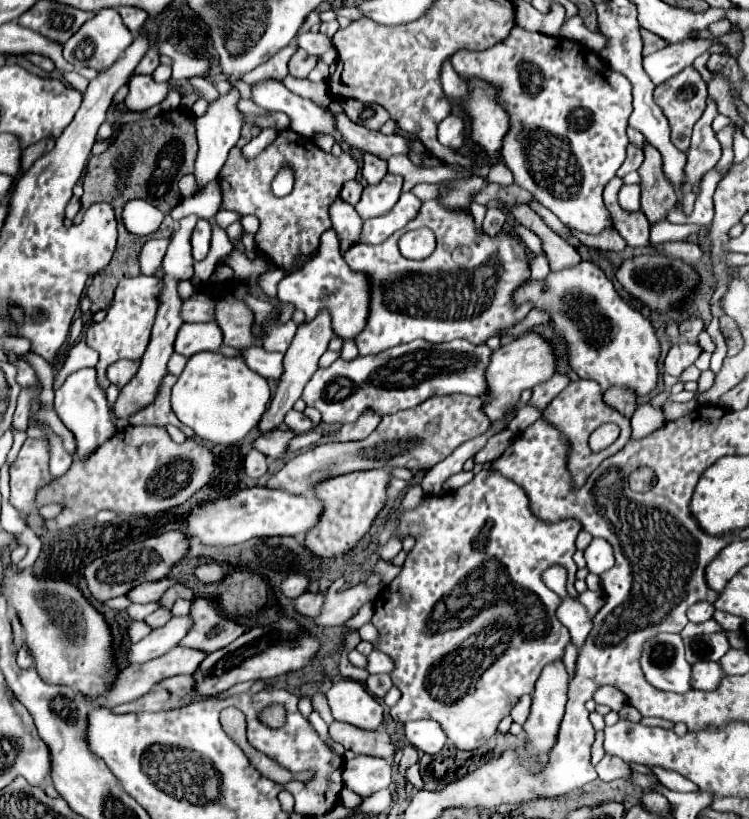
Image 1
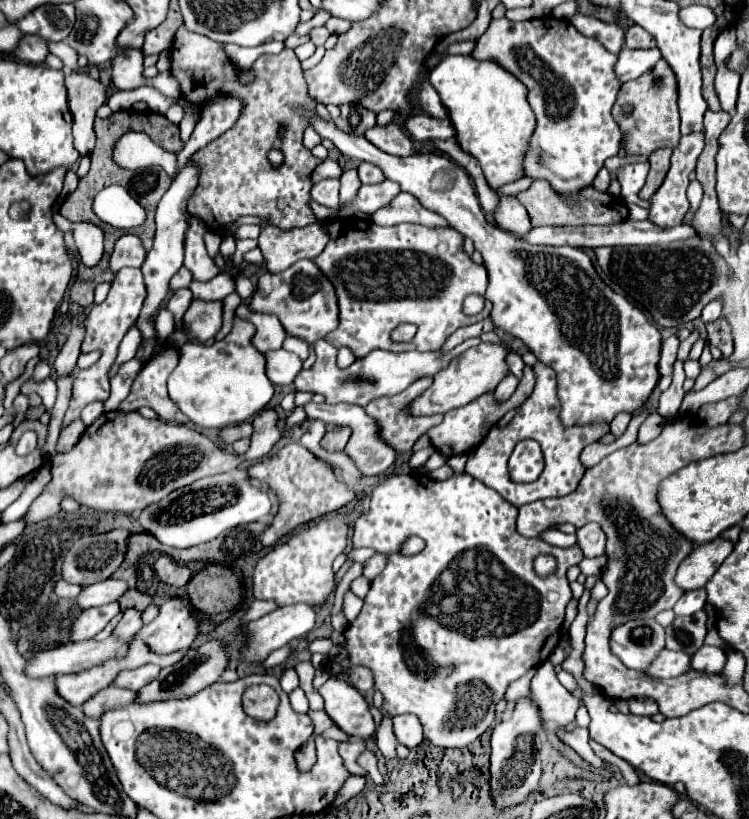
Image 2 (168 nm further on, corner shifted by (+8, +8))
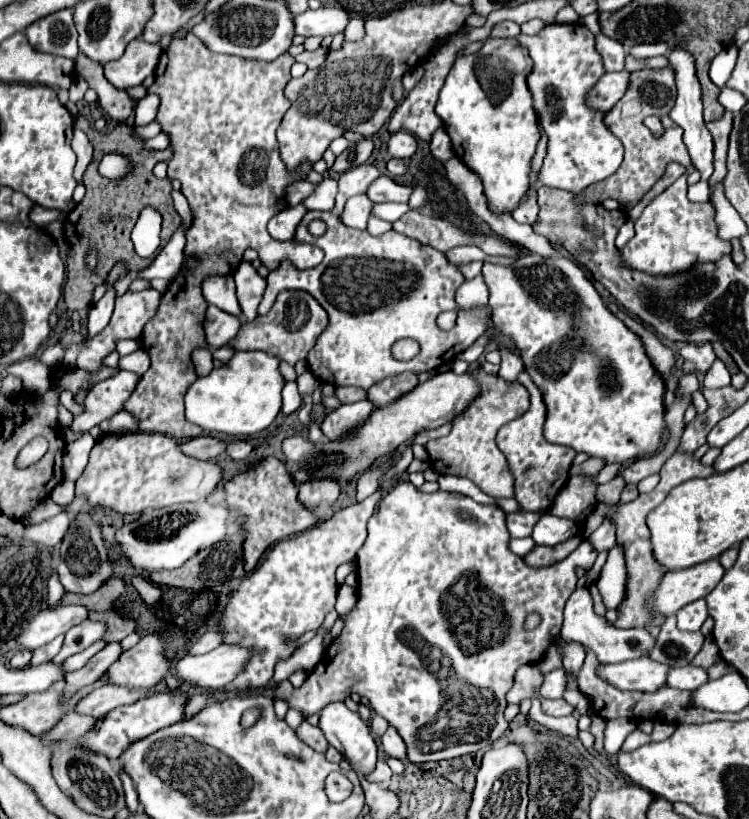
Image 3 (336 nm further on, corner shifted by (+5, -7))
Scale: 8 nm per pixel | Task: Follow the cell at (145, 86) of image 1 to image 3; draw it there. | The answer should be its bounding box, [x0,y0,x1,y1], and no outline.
[104,38,162,90]

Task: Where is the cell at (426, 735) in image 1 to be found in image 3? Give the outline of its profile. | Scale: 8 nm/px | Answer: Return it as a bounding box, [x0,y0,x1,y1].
[382,728,406,760]

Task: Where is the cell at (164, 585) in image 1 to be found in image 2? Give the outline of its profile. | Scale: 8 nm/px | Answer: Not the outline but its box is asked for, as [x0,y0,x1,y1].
[75,579,127,609]

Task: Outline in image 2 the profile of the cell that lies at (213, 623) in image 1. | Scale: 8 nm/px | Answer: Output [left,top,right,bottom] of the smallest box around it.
[135,599,197,655]

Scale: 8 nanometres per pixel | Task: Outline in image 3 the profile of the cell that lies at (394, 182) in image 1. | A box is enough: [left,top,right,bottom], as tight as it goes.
[372,202,410,222]

